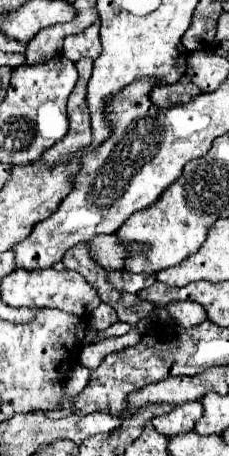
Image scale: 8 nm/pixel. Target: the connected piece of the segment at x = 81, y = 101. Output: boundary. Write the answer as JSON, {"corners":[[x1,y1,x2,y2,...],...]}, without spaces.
{"corners":[[77,61,75,63,79,71,77,85,73,93,69,95,67,103,67,117,69,117,69,133,61,139,61,143,55,143,53,149,45,149,41,155,41,161,49,167,59,165,59,161,67,161,71,153,81,151,93,141,91,133,91,119,89,119,89,109,87,109,87,81,91,77,93,61]]}

